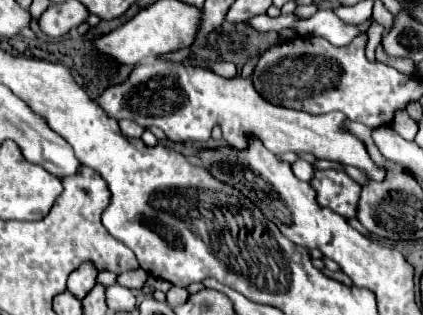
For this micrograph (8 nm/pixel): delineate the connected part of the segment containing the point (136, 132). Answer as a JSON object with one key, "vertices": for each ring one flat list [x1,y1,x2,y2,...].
{"vertices":[[123,119,123,121,119,121,119,127,121,127,121,131,123,131,123,135,125,137,141,137,143,135,143,127,141,125,137,125,137,123,133,123,133,121,129,121,129,119]]}

